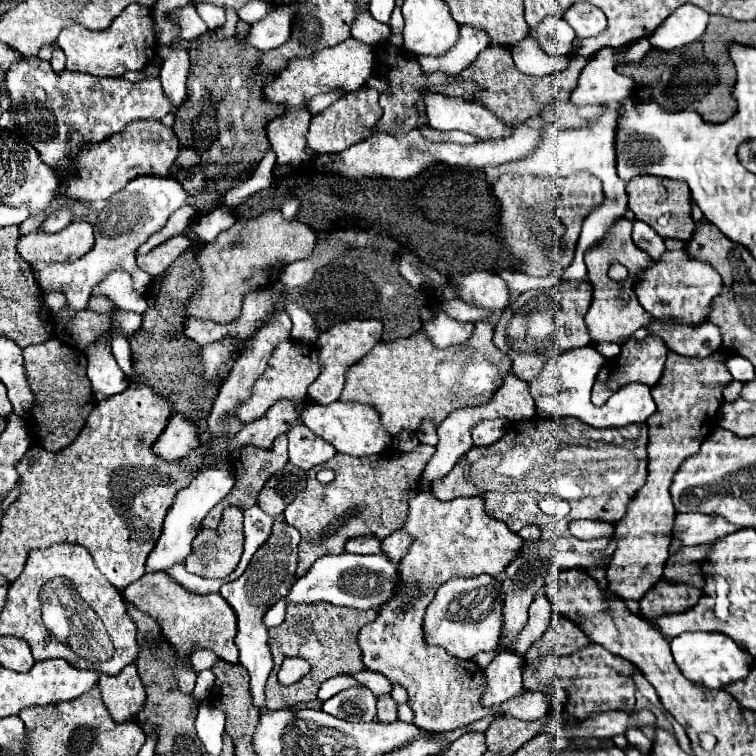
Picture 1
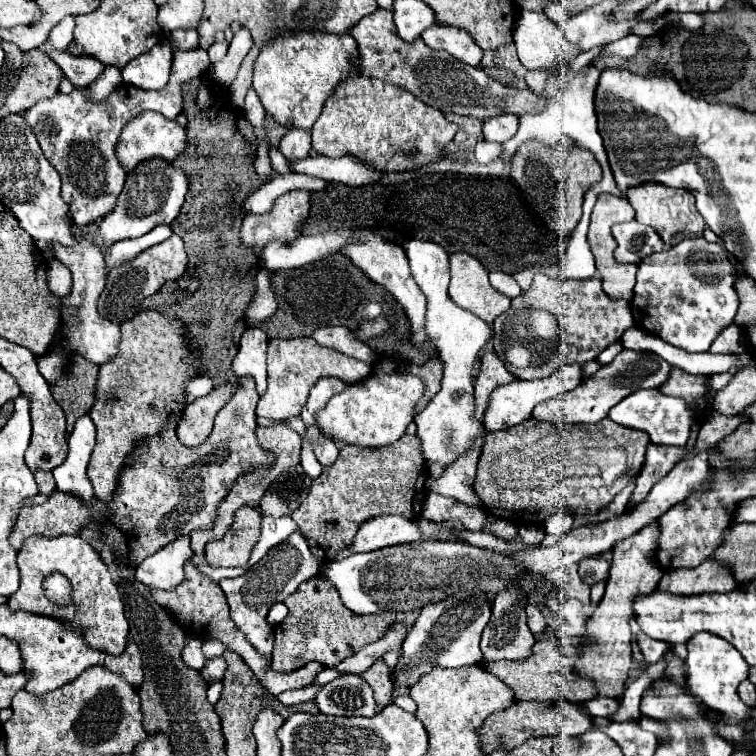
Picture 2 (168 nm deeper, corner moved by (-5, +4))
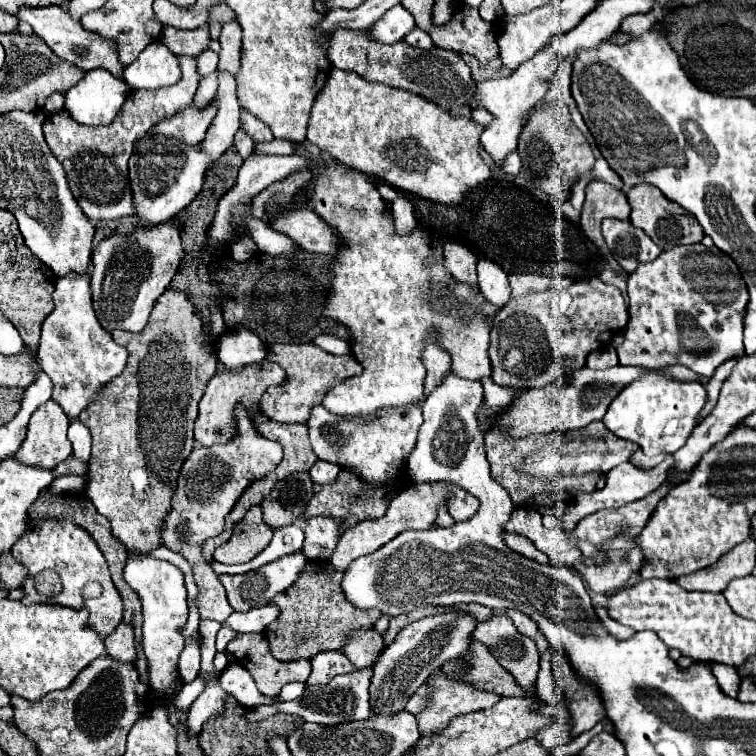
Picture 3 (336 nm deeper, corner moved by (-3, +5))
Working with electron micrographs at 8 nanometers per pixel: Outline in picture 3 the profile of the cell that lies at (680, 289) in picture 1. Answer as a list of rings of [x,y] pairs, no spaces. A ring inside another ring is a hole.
[[[688,244],[664,250],[656,260],[640,264],[628,276],[628,300],[630,300],[630,322],[626,326],[626,340],[618,346],[618,360],[624,366],[646,366],[664,368],[672,364],[688,366],[708,380],[714,370],[728,358],[742,356],[742,318],[748,302],[748,290],[742,280],[736,262],[720,252],[716,246],[706,248],[704,244]]]

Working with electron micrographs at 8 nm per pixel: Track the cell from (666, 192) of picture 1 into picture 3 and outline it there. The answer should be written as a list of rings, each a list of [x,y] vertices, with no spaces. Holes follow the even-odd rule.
[[[650,184],[632,186],[626,196],[628,196],[628,202],[632,206],[630,222],[636,228],[642,228],[662,250],[668,250],[668,248],[674,248],[680,244],[696,244],[702,240],[704,230],[700,228],[700,222],[696,220],[696,216],[692,216],[680,204],[668,200],[656,186],[650,186]]]

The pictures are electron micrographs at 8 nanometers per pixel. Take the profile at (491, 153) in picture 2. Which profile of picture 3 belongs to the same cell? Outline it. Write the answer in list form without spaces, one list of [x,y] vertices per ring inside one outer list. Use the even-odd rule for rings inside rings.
[[[510,152],[510,154],[504,158],[504,172],[510,174],[510,176],[518,176],[520,168],[522,168],[522,162],[520,162],[518,152]]]

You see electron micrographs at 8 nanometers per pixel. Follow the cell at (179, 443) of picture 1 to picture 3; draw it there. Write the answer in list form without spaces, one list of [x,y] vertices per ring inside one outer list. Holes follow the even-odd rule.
[[[262,360],[258,364],[250,364],[246,366],[242,372],[238,374],[230,374],[230,372],[218,372],[210,382],[208,388],[200,400],[200,412],[196,418],[196,426],[194,426],[194,440],[202,446],[212,446],[212,444],[226,444],[234,434],[236,434],[236,426],[234,426],[234,416],[232,416],[232,408],[234,404],[242,402],[248,408],[248,414],[254,418],[254,414],[258,412],[258,400],[260,396],[266,392],[268,386],[274,384],[282,384],[284,382],[284,370],[278,368],[276,364]]]

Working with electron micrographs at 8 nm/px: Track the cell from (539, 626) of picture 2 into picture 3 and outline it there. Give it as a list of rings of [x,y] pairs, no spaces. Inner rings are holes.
[[[506,612],[506,614],[512,618],[512,622],[514,622],[514,626],[518,628],[518,632],[520,632],[520,634],[530,636],[530,638],[534,638],[534,636],[536,636],[538,628],[536,628],[536,622],[534,622],[532,618],[528,618],[528,616],[526,616],[526,614],[522,614],[522,612]]]

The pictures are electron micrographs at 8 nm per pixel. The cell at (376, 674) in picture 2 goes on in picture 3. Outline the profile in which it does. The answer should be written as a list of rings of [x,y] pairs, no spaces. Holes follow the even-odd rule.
[[[372,628],[372,630],[362,630],[362,632],[352,632],[350,642],[344,646],[344,654],[350,658],[350,662],[358,668],[372,668],[378,660],[378,656],[384,650],[384,640],[382,636]]]

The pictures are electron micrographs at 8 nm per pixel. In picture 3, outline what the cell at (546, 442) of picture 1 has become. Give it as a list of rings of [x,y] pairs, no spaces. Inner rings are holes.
[[[592,422],[582,430],[566,434],[532,434],[526,438],[514,438],[504,428],[492,428],[486,432],[486,458],[490,462],[492,478],[510,494],[514,508],[532,510],[536,494],[556,494],[562,502],[574,498],[580,492],[596,490],[596,476],[608,474],[614,466],[628,462],[638,450],[634,442],[614,436],[602,422]]]

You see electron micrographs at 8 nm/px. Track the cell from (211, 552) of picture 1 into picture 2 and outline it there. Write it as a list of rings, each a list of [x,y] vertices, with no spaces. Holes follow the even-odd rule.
[[[244,507],[234,515],[234,523],[222,541],[210,541],[206,545],[206,561],[214,567],[242,567],[248,563],[250,553],[260,537],[262,515]]]

